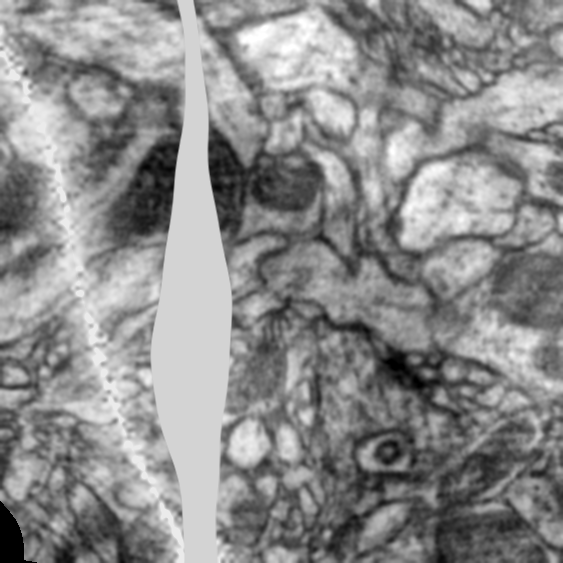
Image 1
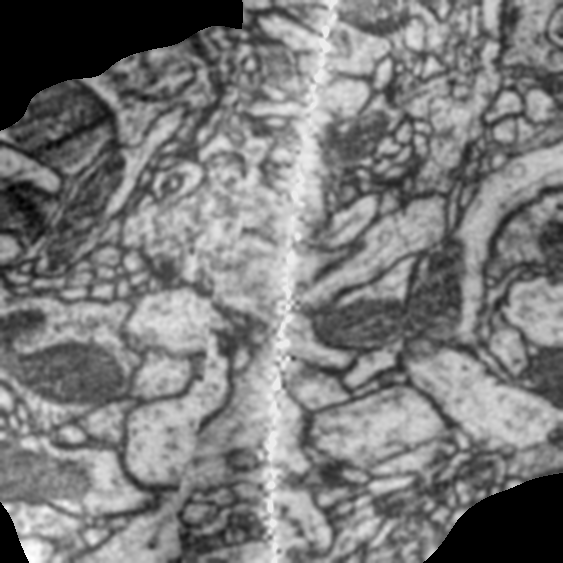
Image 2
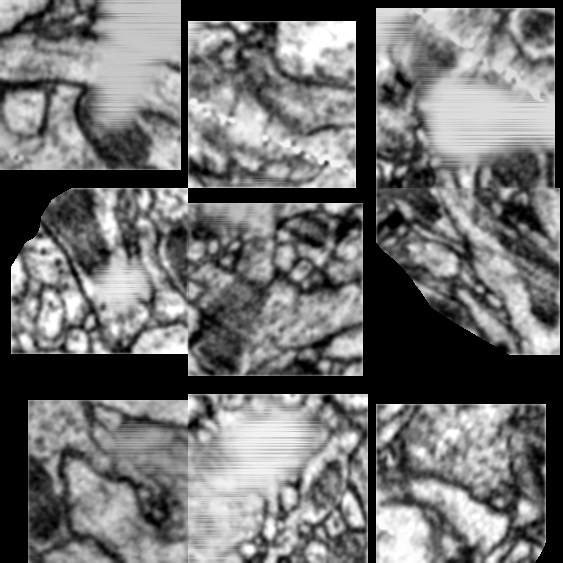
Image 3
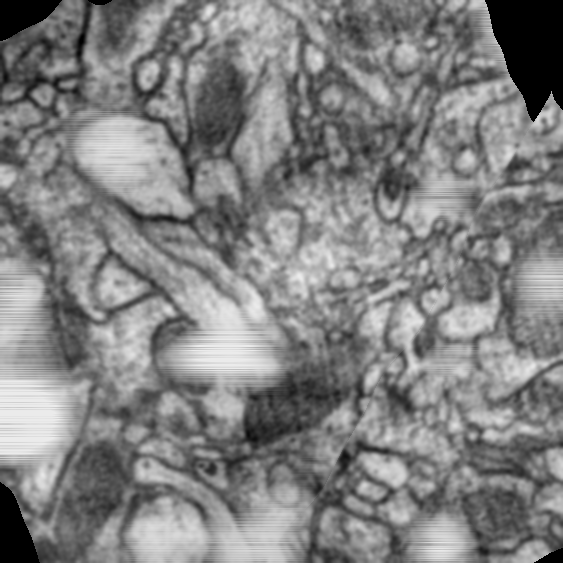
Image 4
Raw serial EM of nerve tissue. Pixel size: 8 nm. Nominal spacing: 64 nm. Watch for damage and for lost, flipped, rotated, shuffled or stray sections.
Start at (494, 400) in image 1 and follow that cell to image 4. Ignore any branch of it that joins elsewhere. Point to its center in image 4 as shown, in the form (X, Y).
(315, 60)

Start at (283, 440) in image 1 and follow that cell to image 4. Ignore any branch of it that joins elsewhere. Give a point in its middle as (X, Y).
(310, 404)

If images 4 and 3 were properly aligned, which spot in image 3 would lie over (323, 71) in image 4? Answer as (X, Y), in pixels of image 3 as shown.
(120, 424)

